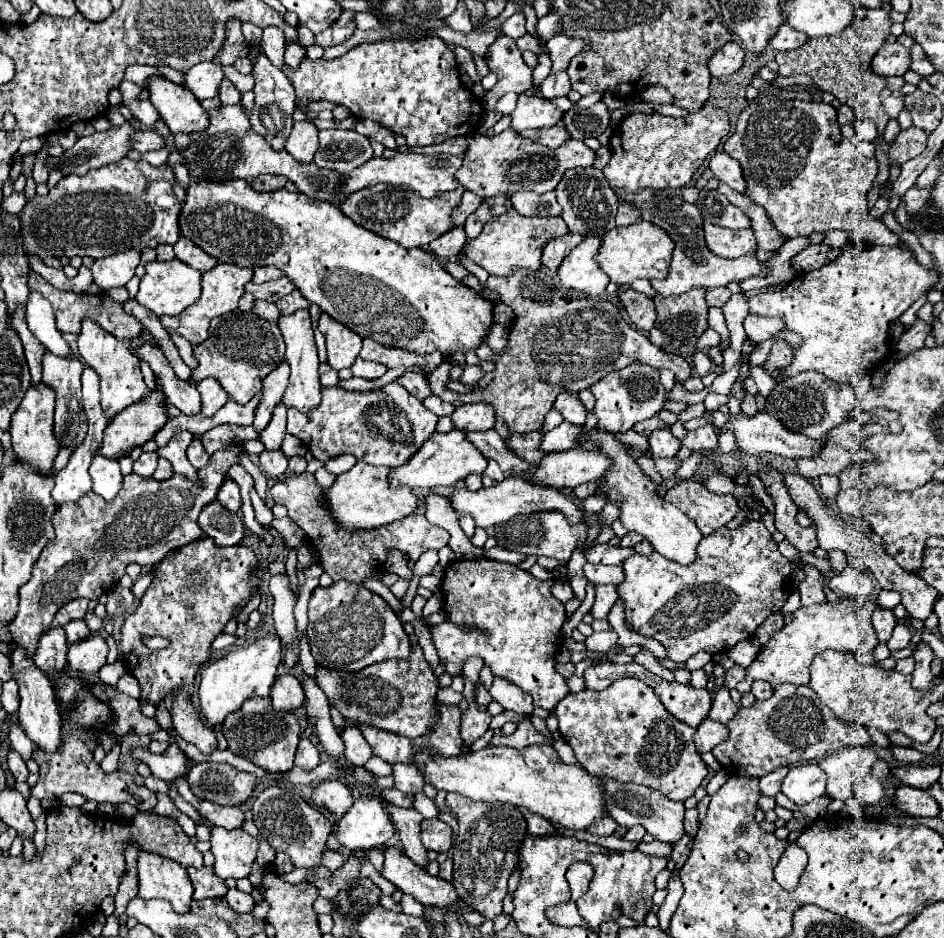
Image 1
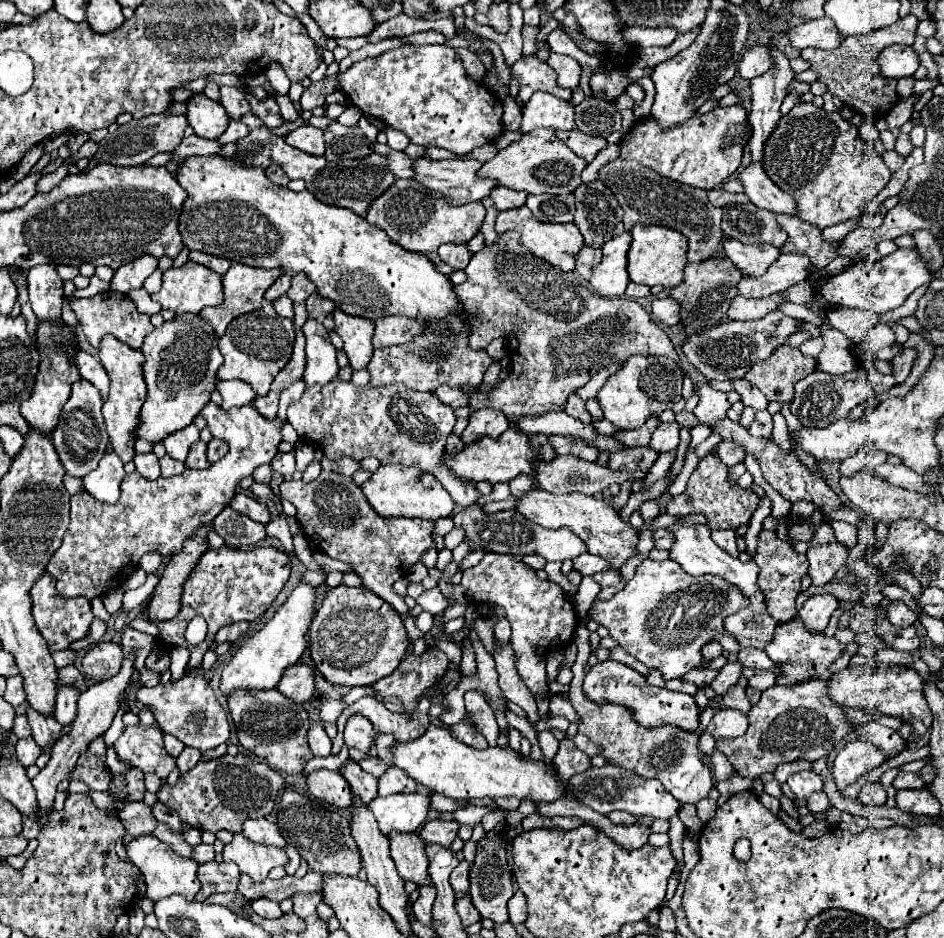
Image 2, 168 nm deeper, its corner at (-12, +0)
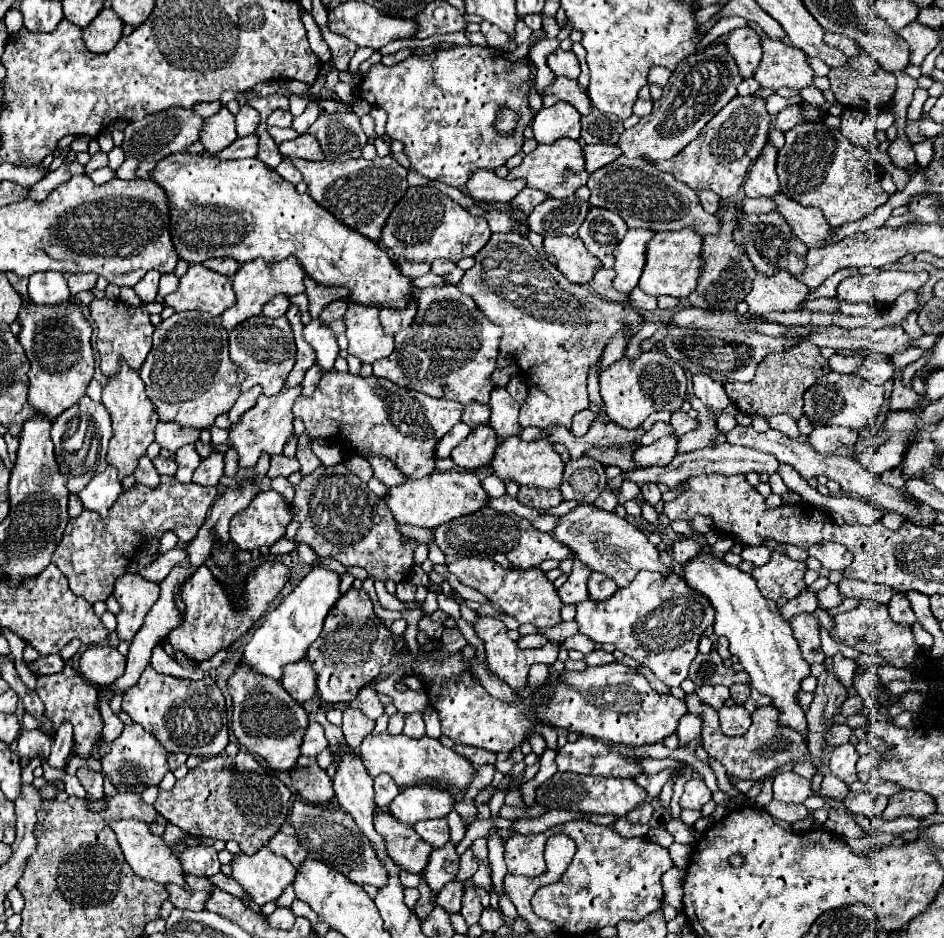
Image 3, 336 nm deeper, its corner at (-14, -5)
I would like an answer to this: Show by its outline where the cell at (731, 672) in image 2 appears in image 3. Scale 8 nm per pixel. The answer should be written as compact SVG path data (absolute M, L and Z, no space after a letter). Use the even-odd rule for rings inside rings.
M698 686L696 694L702 704L714 708L716 712L724 706L724 702L730 698L730 692L726 686Z

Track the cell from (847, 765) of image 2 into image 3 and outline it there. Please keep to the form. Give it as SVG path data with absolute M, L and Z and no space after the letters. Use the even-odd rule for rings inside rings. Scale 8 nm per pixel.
M852 742L836 746L830 752L830 760L828 760L828 768L832 774L836 774L840 780L844 780L846 784L852 784L858 776L856 776L856 760L858 760L858 752L854 748Z

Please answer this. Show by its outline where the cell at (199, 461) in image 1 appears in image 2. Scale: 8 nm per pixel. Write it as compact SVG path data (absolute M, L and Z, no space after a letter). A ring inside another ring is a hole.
M198 441L192 445L190 453L188 453L188 459L186 459L186 467L188 469L206 469L210 463L206 459L206 443L204 441Z

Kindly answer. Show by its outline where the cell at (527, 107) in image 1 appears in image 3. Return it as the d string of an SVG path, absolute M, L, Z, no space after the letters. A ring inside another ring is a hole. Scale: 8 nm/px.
M566 102L542 108L532 124L538 144L554 144L558 138L580 138L580 114Z

